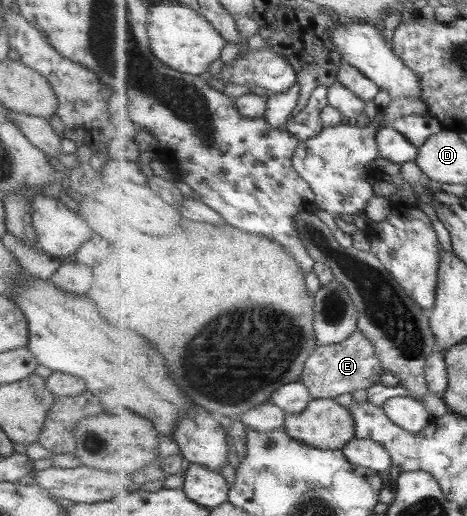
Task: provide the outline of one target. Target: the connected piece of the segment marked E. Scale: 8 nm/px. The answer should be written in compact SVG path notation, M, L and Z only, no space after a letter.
M358 329L348 340L336 345L317 346L315 352L304 365L301 382L308 387L314 399L334 399L341 394L351 394L367 390L380 383L384 364L376 353L376 346Z

